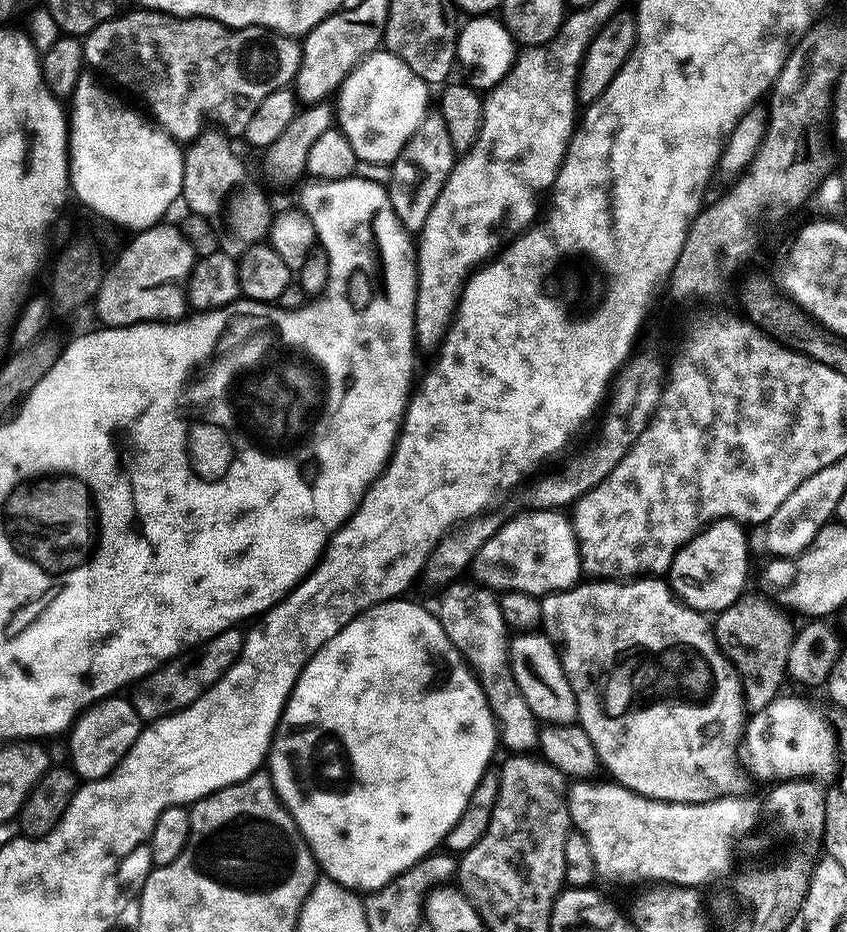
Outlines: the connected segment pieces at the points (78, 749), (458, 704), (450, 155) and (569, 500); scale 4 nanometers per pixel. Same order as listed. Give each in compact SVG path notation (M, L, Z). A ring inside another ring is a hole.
M113 694L107 696L105 700L97 700L96 703L81 711L70 729L70 735L66 740L69 746L70 767L81 781L96 780L96 774L104 776L104 770L112 762L117 761L116 758L80 758L80 754L84 754L84 756L98 754L100 756L100 744L102 744L104 754L108 754L108 756L122 754L124 756L130 750L130 746L134 746L134 742L140 737L142 727L140 715L134 710L131 699L124 697L123 700L122 697L123 695ZM100 740L104 740L104 742L100 742Z
M408 598L386 600L354 617L344 629L334 634L334 638L330 638L330 642L322 645L308 659L308 664L300 671L300 677L296 679L296 685L284 703L284 711L280 714L276 732L272 736L272 745L268 748L266 771L272 778L281 804L292 815L292 821L315 856L319 871L344 888L375 889L390 883L394 877L413 868L425 856L435 853L441 847L444 835L454 826L454 822L466 808L474 786L478 786L485 772L489 771L491 764L488 763L492 760L492 751L498 748L496 720L475 676L464 676L464 672L460 672L460 680L464 680L464 688L468 688L464 696L456 692L460 684L456 684L456 680L448 680L448 676L452 676L448 668L452 668L452 664L456 664L456 659L460 657L452 656L454 649L456 648L450 642L450 638L446 638L446 630L442 630L439 619L433 613L431 616L422 605L411 604ZM420 672L432 672L432 676L436 676L436 692L432 692L428 676L420 676Z
M429 110L401 150L400 157L391 165L392 184L387 185L388 196L395 207L396 216L409 233L419 234L424 229L426 218L457 159L458 153L450 142L445 119L439 110Z
M623 411L606 413L600 422L600 433L591 442L586 454L574 457L562 472L546 474L534 481L524 494L525 505L533 511L555 511L575 503L578 497L584 496L593 486L607 480L610 471L632 447L630 436L622 436L626 430Z

